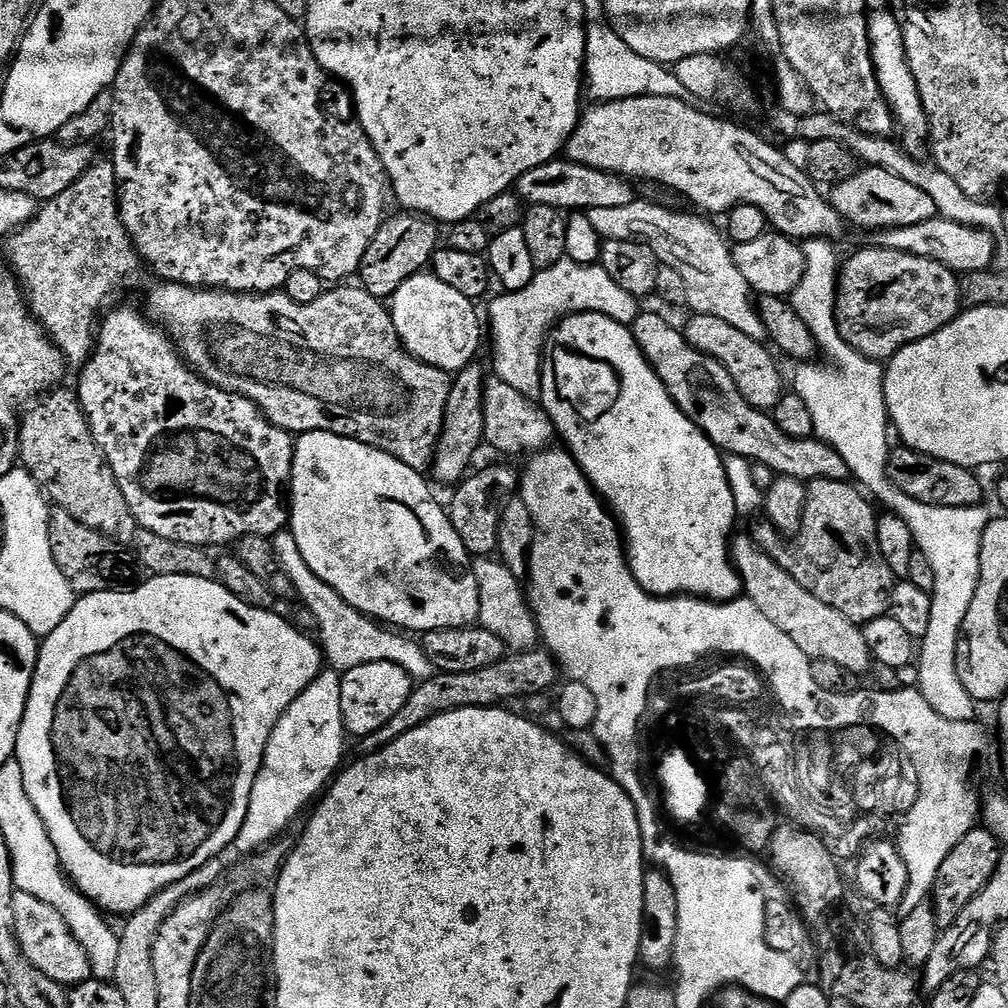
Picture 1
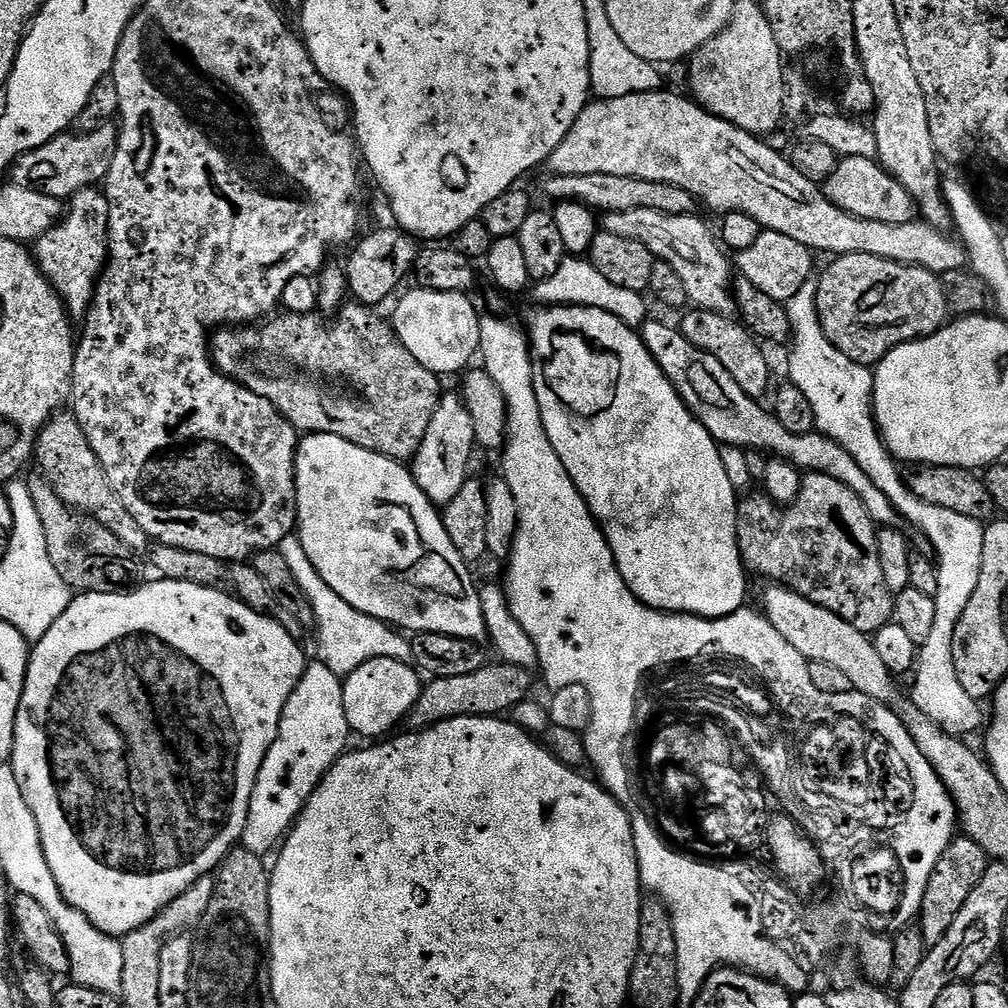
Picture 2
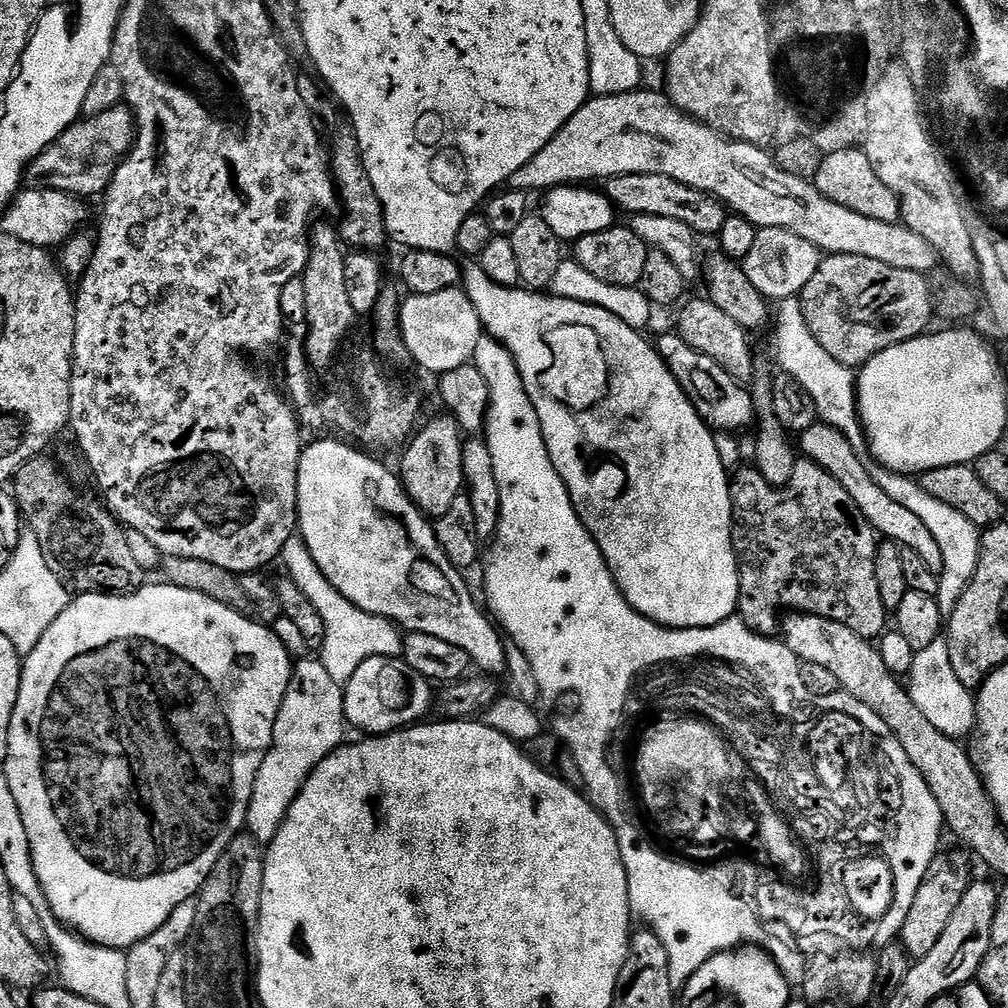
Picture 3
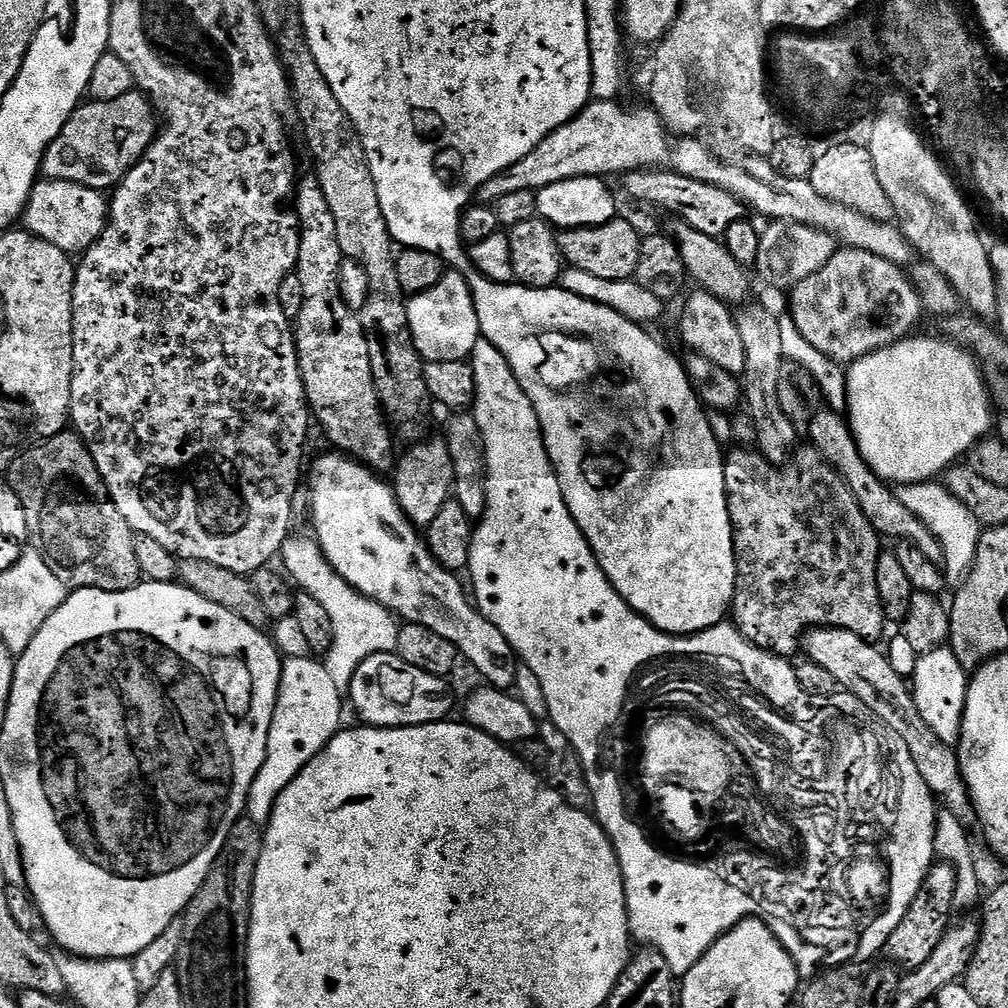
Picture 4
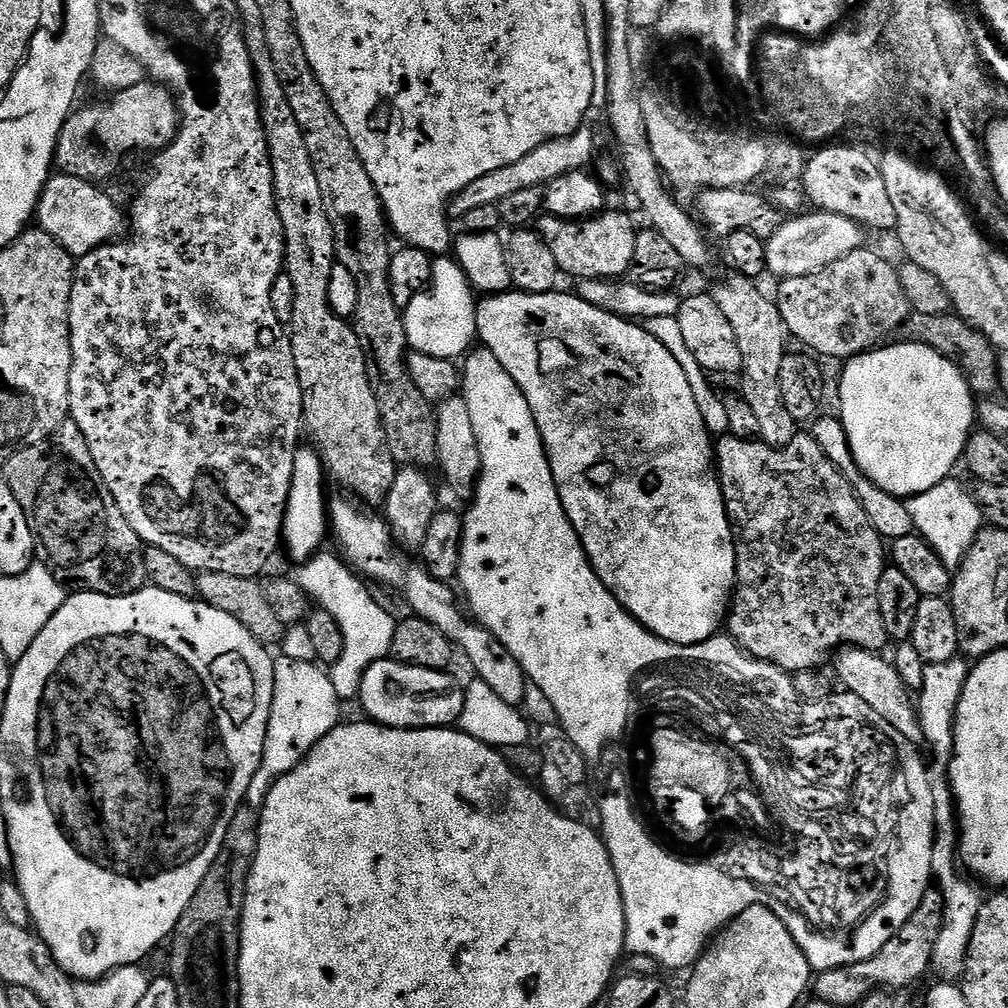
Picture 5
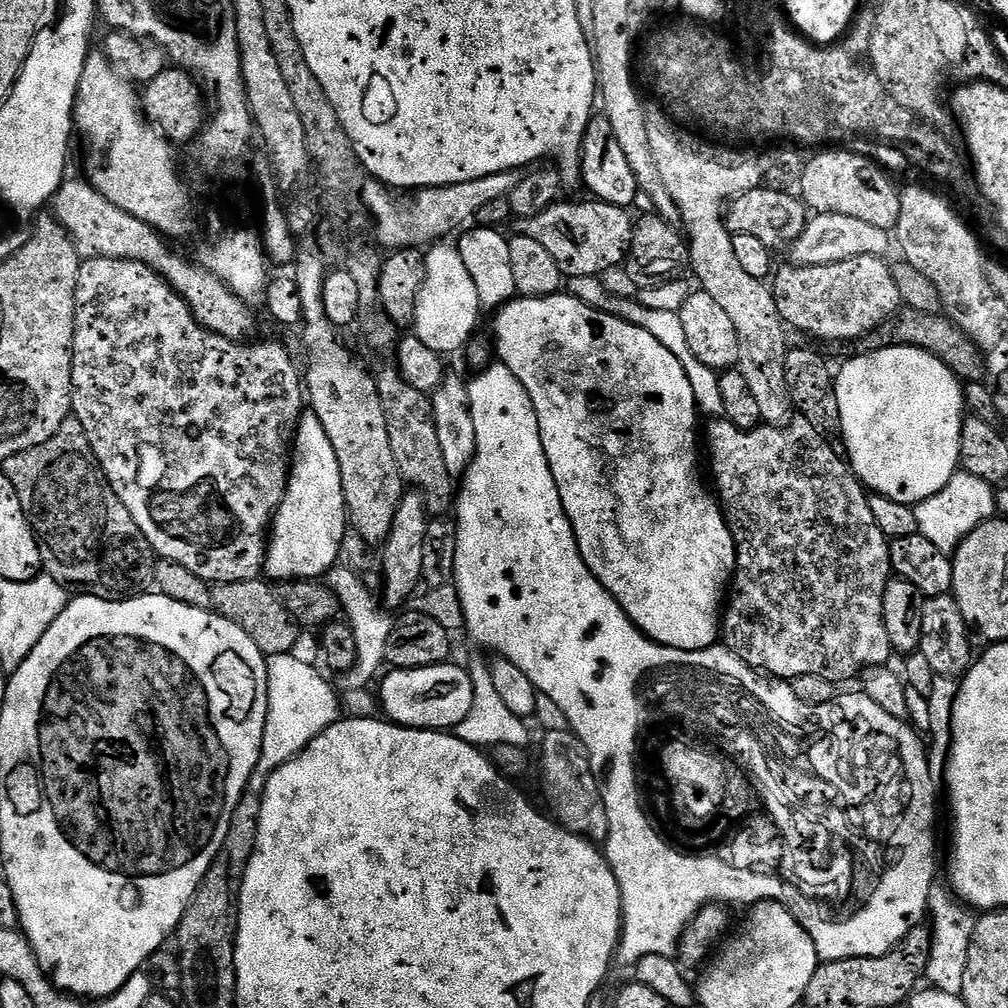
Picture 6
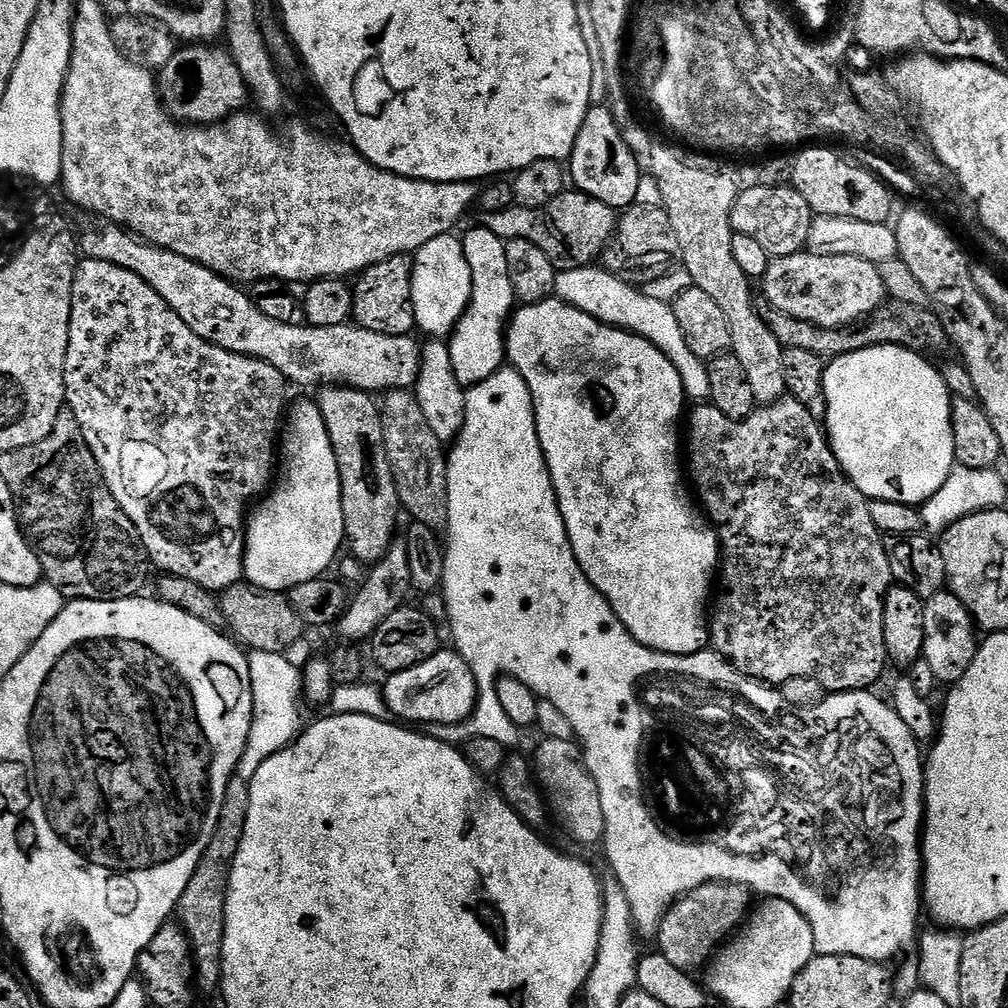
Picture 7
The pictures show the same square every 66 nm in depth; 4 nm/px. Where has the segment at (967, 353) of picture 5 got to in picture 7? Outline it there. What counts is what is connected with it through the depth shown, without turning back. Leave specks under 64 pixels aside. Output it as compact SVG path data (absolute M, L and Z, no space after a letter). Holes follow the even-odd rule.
M889 299L874 309L871 314L856 320L846 328L814 326L814 322L802 322L802 318L782 314L782 310L771 306L765 307L762 315L770 326L774 338L778 338L778 342L784 349L807 350L809 354L818 354L818 358L822 358L825 362L837 360L846 354L854 354L858 350L870 350L878 346L909 348L912 352L932 354L928 352L940 352L944 347L947 349L950 344L944 329L944 320L931 307L910 306L906 302L893 299Z

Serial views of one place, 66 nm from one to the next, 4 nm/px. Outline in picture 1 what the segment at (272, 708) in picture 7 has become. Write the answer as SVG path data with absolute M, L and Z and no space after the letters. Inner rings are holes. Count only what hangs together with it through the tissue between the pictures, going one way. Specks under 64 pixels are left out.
M335 670L321 671L320 675L315 676L310 682L310 686L306 686L306 690L302 690L302 694L298 694L298 698L294 698L294 702L284 711L282 718L276 723L275 730L270 734L270 742L266 746L264 761L258 770L258 778L254 782L254 790L244 825L236 835L234 848L235 851L241 852L241 857L247 858L267 848L277 838L283 837L280 835L287 830L288 823L304 807L307 809L327 789L330 781L337 775L338 769L341 767L340 759L344 756L344 740L346 741L346 729L342 718L340 678L341 673Z

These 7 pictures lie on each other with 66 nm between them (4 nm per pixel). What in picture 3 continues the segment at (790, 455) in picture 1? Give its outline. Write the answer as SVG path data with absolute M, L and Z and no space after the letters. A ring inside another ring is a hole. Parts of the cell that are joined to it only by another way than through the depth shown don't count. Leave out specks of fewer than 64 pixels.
M678 334L662 337L660 341L655 341L654 347L668 363L668 369L676 375L676 381L683 386L685 394L709 428L716 432L740 434L751 429L748 428L751 424L753 427L756 407L752 404L751 391L741 381L726 374L726 370L722 370L714 358L694 350L694 346L687 344ZM818 422L805 432L799 433L798 448L807 459L821 464L835 480L842 482L846 494L850 494L850 498L854 498L854 506L858 506L858 510L862 510L866 522L870 522L872 529L883 539L912 542L916 535L921 535L922 525L918 514L906 510L906 506L894 502L890 498L890 494L886 494L886 490L882 490L879 479L875 475L871 476L867 466L860 461L860 456L856 453L859 452L857 445L851 444L846 438L846 434L842 434L842 430Z

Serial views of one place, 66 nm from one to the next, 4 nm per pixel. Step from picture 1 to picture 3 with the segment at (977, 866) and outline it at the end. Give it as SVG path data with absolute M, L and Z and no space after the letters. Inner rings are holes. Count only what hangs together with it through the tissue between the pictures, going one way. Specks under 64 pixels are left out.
M955 846L947 852L937 852L934 862L930 862L930 870L926 870L926 878L922 878L922 886L918 886L918 894L914 894L914 906L910 906L910 914L906 914L906 922L900 930L899 939L910 956L919 958L930 954L942 938L946 926L950 926L950 918L954 918L954 910L958 910L958 902L962 902L962 894L972 884L974 860L963 847Z

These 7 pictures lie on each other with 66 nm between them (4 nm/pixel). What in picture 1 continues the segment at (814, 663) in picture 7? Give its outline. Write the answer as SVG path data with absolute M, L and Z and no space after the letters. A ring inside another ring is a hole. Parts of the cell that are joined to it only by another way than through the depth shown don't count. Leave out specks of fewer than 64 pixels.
M813 480L808 484L806 510L797 535L785 538L767 522L761 522L754 531L756 545L770 554L802 590L814 594L818 602L834 606L838 614L861 626L889 615L894 587L890 566L886 566L886 558L882 558L882 550L878 550L878 512L872 509L871 503L860 488L848 480Z

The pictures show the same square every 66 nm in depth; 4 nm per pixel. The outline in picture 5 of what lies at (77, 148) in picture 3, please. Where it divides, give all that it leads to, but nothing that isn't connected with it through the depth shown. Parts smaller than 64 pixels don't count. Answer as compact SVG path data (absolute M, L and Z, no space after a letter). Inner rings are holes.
M145 78L138 86L107 97L106 104L77 107L62 126L56 143L55 167L83 180L105 182L131 152L159 153L180 133L180 106L171 88Z

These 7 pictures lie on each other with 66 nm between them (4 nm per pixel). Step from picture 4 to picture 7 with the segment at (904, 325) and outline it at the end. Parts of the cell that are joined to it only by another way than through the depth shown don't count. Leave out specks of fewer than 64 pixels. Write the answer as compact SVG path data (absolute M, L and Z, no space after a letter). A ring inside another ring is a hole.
M809 250L786 254L785 256L771 257L768 262L768 269L762 281L762 287L764 287L764 296L768 299L767 303L771 305L771 307L782 310L782 314L790 314L794 318L802 318L802 322L814 322L814 326L826 326L827 328L846 328L856 320L861 320L864 316L871 314L874 309L880 307L886 300L886 293L882 284L882 274L877 265L871 264L869 261L864 261L862 258L826 257L822 254L812 253Z

